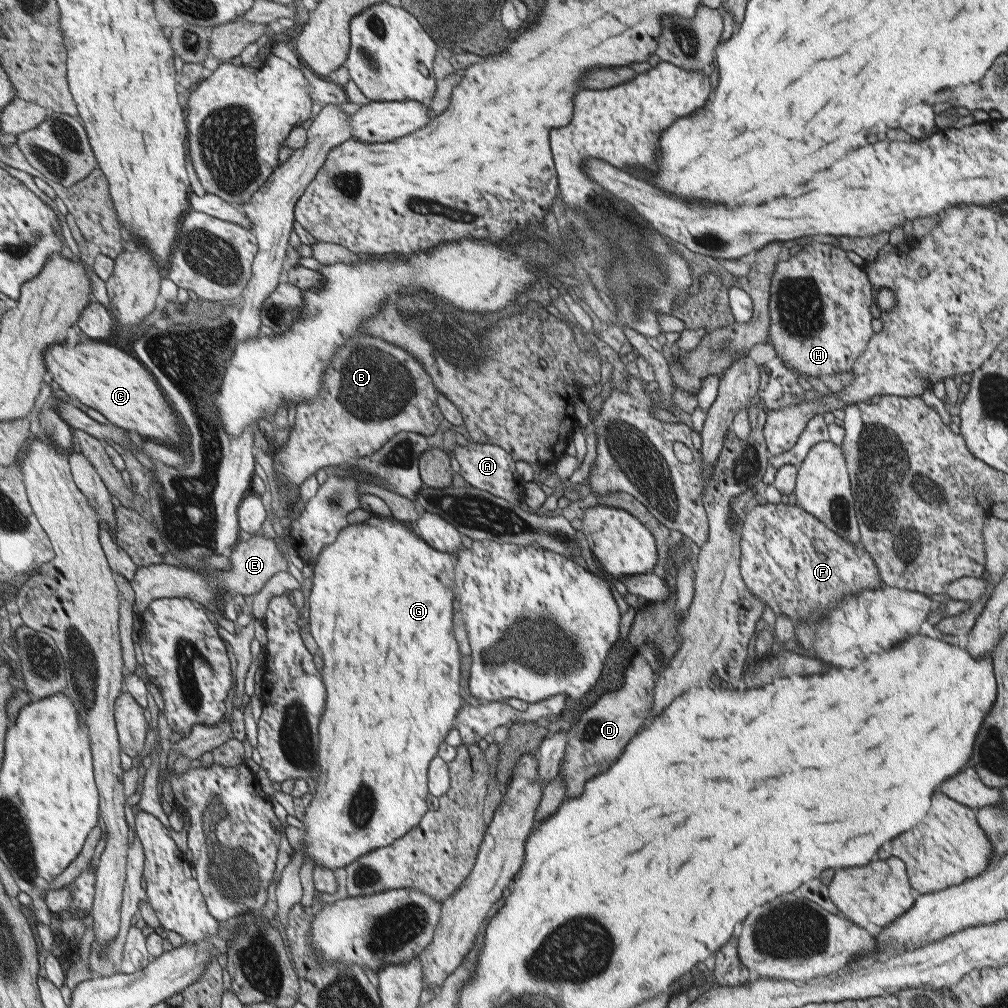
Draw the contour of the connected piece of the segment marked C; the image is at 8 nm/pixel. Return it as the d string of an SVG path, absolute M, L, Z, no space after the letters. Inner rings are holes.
M100 342L78 344L72 350L62 344L49 347L45 367L49 370L49 378L59 383L66 393L96 408L110 422L135 433L140 439L157 438L168 444L182 442L180 414L170 406L158 380L138 358Z

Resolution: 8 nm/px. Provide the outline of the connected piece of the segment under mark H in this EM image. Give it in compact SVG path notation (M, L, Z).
M813 241L802 247L799 253L776 265L770 280L772 346L783 362L796 374L806 376L830 376L839 372L850 373L857 358L869 347L873 338L870 307L874 304L872 286L864 272L854 266L846 251L840 247Z

